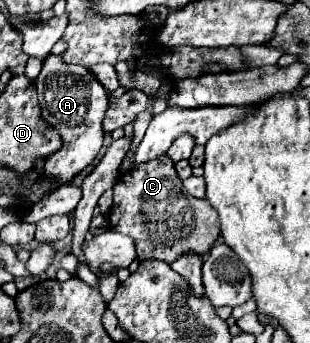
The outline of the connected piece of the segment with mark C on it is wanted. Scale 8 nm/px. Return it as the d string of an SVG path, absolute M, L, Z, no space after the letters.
M166 154L134 168L116 182L108 224L110 230L126 234L134 240L140 262L148 260L150 256L172 264L190 252L204 256L220 236L220 228L216 228L216 212L210 208L210 204L206 204L206 200L194 198L186 192L174 170L174 162Z

